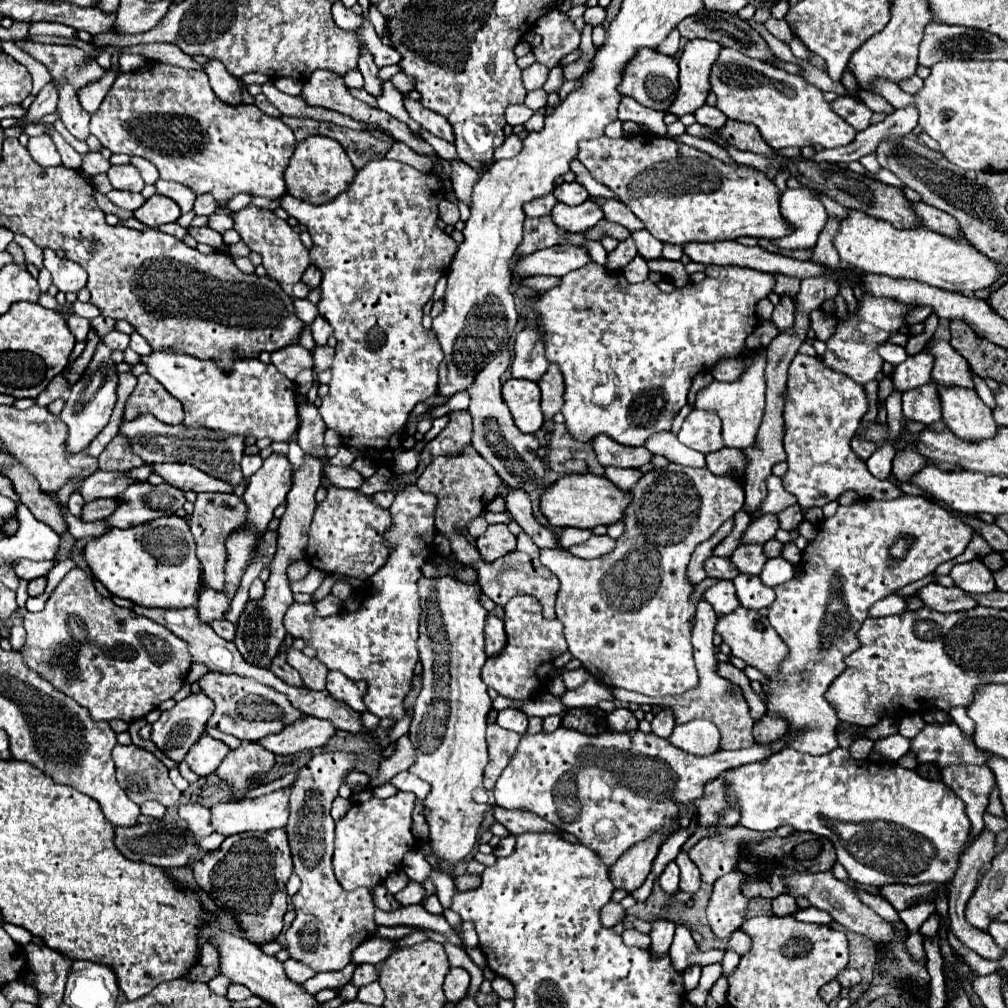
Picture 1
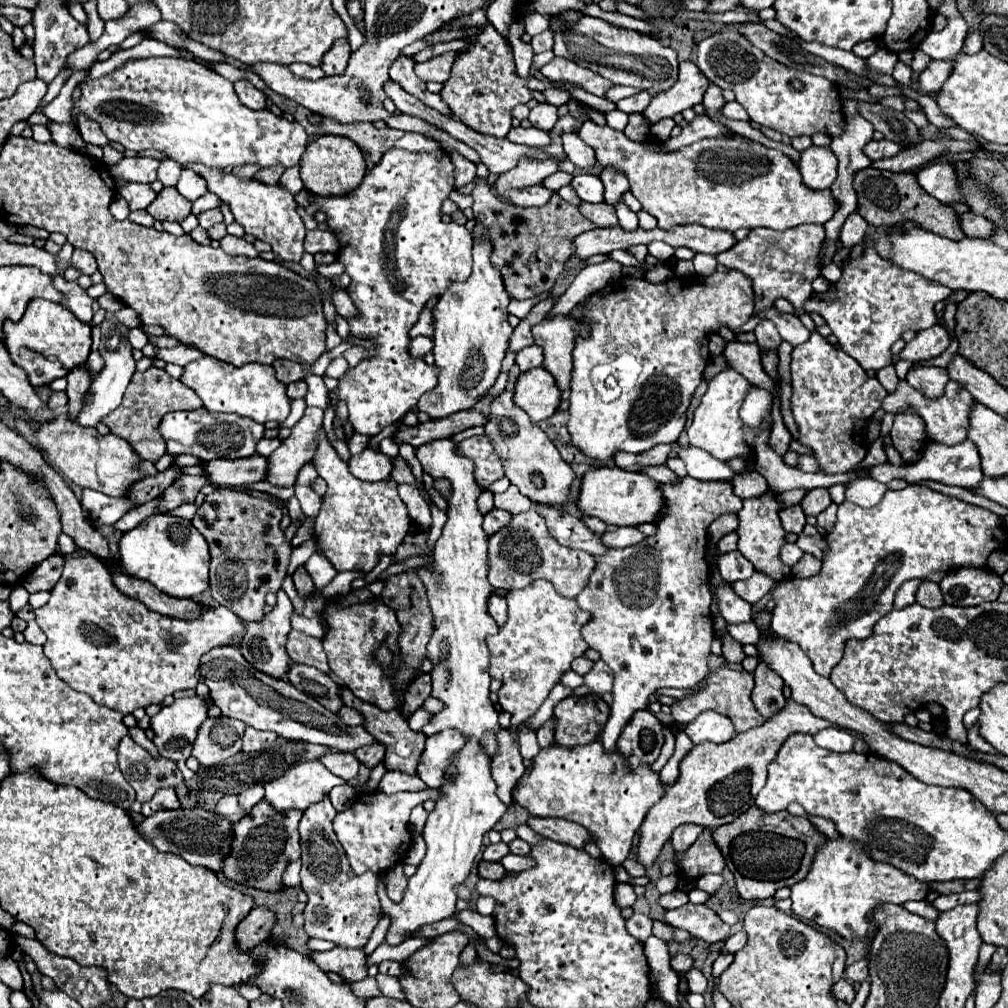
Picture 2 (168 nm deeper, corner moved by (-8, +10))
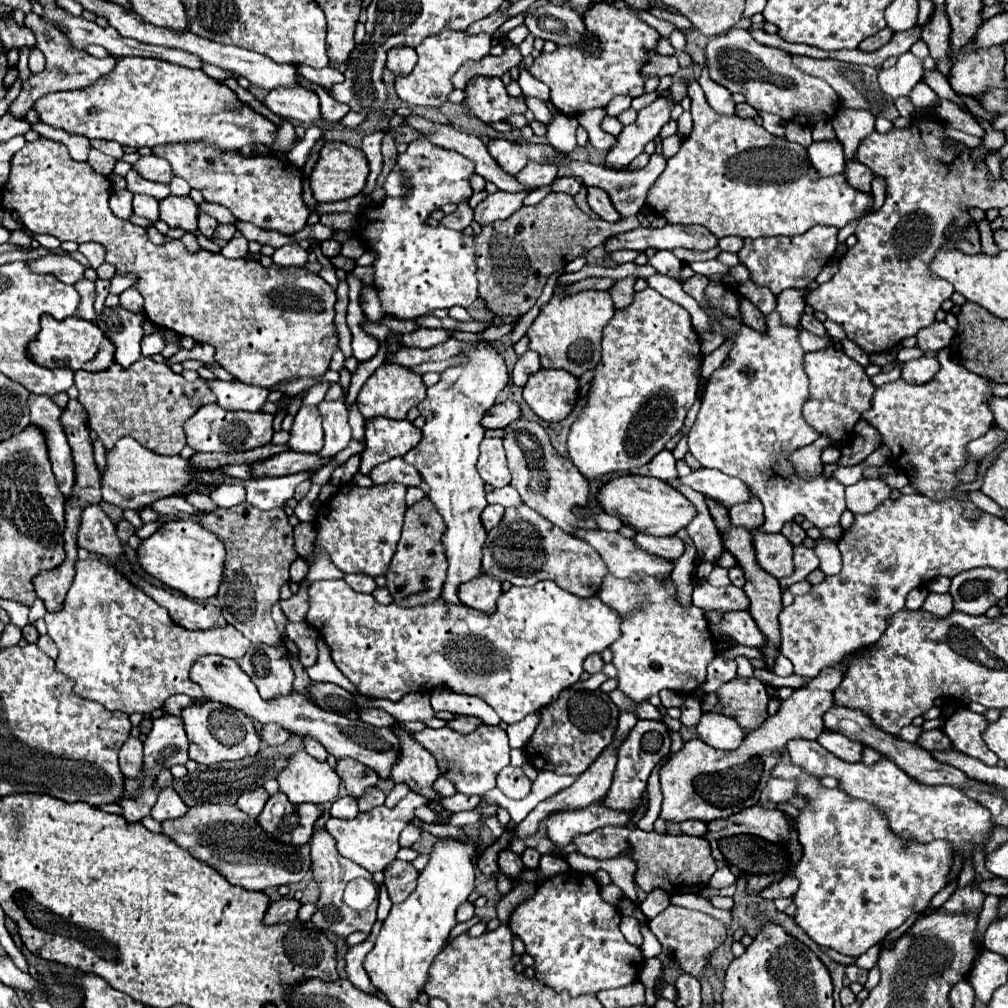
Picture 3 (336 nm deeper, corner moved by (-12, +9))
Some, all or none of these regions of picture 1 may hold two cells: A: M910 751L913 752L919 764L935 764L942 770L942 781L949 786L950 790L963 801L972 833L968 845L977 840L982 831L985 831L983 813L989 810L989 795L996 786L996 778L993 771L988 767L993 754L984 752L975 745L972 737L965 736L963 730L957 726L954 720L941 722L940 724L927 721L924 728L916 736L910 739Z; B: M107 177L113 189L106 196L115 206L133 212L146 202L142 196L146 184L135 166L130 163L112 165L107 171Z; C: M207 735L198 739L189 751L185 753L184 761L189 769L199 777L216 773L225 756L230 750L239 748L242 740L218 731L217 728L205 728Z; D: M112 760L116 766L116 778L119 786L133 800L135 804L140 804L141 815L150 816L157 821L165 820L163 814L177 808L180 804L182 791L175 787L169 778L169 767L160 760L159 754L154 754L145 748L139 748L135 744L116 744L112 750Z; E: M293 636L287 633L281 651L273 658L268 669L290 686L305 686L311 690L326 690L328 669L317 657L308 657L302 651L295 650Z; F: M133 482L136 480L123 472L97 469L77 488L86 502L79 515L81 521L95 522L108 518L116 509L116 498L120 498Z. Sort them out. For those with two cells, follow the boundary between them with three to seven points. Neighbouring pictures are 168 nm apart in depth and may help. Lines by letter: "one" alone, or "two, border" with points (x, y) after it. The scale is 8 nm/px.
A: two, border (987, 766), (956, 762), (941, 769)
B: two, border (113, 189), (124, 189), (130, 192), (141, 193)
C: two, border (207, 735), (222, 741), (230, 749)
D: two, border (140, 805), (147, 800), (156, 800), (168, 810)
E: two, border (291, 646), (285, 653), (286, 661), (298, 673), (303, 684)
F: two, border (115, 499), (113, 497), (100, 497), (86, 503)

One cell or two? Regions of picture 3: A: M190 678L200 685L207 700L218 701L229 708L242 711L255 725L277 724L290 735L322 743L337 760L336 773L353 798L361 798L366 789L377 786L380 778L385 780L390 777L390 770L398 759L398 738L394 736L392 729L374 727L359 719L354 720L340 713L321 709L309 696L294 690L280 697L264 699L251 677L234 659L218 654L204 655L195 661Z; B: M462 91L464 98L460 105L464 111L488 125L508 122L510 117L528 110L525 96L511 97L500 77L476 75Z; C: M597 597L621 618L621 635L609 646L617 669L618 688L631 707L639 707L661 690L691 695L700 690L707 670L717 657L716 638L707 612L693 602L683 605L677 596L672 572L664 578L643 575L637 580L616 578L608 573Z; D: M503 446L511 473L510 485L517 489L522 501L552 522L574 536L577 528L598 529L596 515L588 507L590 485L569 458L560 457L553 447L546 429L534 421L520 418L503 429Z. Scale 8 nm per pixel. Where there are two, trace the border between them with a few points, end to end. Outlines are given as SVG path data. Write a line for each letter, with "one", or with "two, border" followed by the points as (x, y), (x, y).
A: two, border (337, 760), (341, 757), (352, 757), (367, 764), (375, 771), (379, 778)
B: one
C: one
D: one

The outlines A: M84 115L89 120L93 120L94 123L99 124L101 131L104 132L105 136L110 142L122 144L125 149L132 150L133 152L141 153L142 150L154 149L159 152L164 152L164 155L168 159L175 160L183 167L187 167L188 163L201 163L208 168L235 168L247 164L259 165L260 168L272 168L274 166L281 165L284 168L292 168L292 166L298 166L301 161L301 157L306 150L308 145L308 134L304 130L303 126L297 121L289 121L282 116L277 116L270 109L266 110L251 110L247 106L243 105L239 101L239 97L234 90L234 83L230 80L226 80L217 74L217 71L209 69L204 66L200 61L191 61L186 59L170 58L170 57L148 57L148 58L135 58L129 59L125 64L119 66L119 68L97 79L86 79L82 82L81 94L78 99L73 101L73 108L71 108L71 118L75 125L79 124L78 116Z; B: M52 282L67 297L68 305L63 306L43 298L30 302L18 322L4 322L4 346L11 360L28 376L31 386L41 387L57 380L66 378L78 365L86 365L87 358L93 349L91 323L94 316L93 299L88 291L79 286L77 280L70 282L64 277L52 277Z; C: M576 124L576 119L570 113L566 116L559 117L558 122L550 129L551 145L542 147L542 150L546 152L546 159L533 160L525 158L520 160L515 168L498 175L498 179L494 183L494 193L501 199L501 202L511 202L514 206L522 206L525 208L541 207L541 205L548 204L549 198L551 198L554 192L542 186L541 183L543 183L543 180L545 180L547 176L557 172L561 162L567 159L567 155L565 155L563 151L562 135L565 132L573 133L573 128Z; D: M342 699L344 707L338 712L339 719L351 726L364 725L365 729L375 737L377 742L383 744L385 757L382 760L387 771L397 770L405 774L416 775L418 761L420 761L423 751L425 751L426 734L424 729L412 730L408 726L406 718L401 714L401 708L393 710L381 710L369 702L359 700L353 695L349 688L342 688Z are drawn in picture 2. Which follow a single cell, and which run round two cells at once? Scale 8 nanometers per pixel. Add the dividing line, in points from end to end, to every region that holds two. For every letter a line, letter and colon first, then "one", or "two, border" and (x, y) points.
A: one
B: two, border (67, 305), (68, 309), (82, 322), (90, 324)
C: two, border (540, 184), (536, 183), (532, 186), (509, 189), (506, 192), (506, 198), (509, 201)
D: two, border (344, 706), (347, 705), (354, 708), (363, 717), (364, 724)

